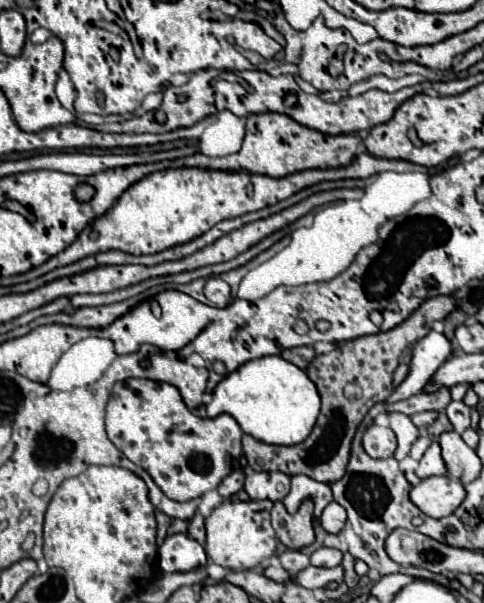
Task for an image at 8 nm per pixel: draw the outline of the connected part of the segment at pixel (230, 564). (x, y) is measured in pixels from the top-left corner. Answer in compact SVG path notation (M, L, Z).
M271 500L221 502L211 512L211 516L205 518L205 530L207 530L205 550L209 558L227 570L251 570L261 566L265 560L269 560L275 554L275 546L277 546L277 536L269 520L271 508L273 508Z

